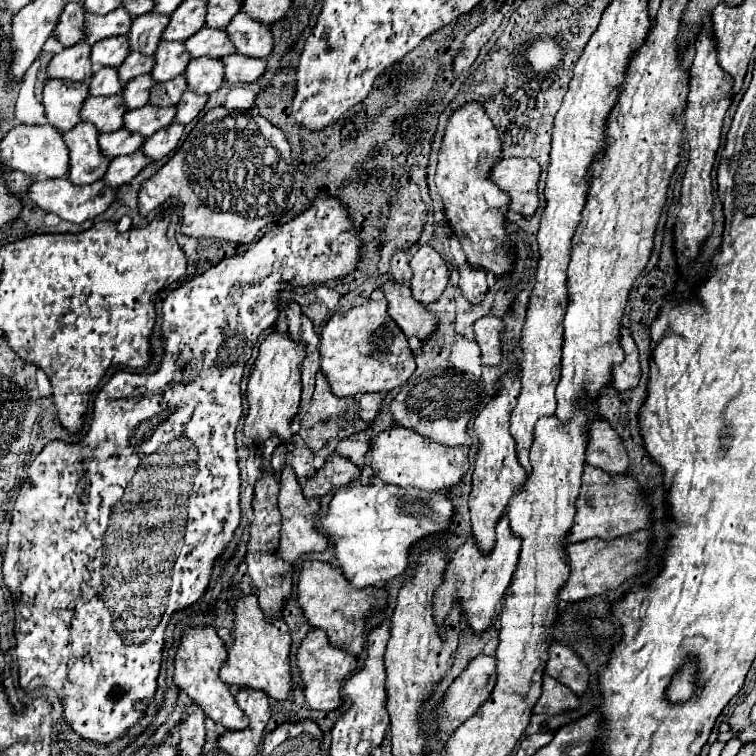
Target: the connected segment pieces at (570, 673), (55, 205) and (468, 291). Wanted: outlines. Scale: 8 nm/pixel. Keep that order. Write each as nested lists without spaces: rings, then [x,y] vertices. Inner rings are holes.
[[[558,640],[550,642],[548,662],[544,672],[564,686],[568,686],[576,694],[584,694],[588,688],[588,670],[580,662],[580,658],[568,646],[562,646]]]
[[[52,178],[52,180],[36,180],[34,184],[30,184],[28,196],[42,210],[60,216],[62,220],[82,224],[84,220],[96,218],[98,214],[102,214],[112,204],[114,190],[108,190],[104,186],[104,182],[100,182],[100,180],[94,184],[86,184],[86,186],[72,186],[72,182],[68,182],[66,178]]]
[[[448,234],[448,240],[450,240],[450,252],[454,256],[454,264],[458,266],[458,274],[460,274],[460,290],[472,304],[478,304],[482,294],[488,288],[486,286],[486,274],[478,266],[468,264],[466,254],[462,252],[460,242],[454,238],[454,234]]]

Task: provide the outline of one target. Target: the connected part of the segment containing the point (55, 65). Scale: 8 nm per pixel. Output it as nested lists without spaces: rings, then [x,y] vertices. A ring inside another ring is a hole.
[[[78,42],[70,48],[64,48],[60,54],[54,54],[48,62],[46,74],[48,78],[58,80],[70,80],[70,82],[82,82],[92,76],[92,64],[88,62],[90,46],[84,46],[84,42]]]

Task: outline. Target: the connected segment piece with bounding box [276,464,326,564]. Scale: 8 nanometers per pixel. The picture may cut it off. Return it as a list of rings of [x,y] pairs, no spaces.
[[[284,466],[280,474],[280,494],[278,494],[278,510],[282,514],[282,530],[280,530],[280,544],[276,556],[286,562],[296,562],[302,554],[308,552],[322,552],[326,548],[326,536],[314,530],[314,518],[320,510],[320,498],[306,498],[298,484],[298,478],[292,466]]]

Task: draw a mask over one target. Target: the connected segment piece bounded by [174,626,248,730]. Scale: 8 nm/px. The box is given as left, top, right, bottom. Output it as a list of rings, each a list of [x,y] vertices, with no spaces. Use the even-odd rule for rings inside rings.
[[[188,626],[184,628],[180,644],[176,648],[174,682],[192,698],[192,702],[202,706],[206,716],[210,716],[216,724],[222,724],[226,730],[244,730],[248,726],[248,718],[238,708],[230,686],[224,684],[218,676],[224,658],[226,658],[224,640],[216,634],[212,626]]]

